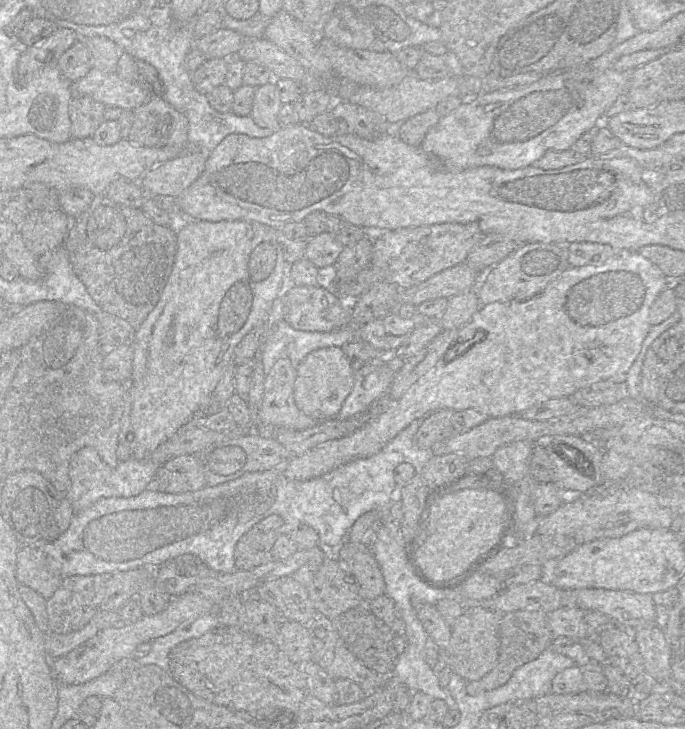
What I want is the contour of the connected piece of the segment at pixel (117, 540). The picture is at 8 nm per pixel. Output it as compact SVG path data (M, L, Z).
M425 417L413 421L378 453L367 458L360 458L346 463L334 470L305 481L291 480L284 475L285 464L277 465L270 470L249 472L240 477L214 486L206 485L195 491L163 492L158 489L156 476L152 484L134 496L104 497L92 506L79 510L69 528L58 538L51 541L60 557L73 570L94 570L93 572L119 572L142 565L159 565L166 560L185 553L197 555L214 572L230 573L236 570L235 548L240 537L254 525L269 515L276 514L283 519L278 536L289 535L300 525L307 525L317 531L322 548L337 549L346 539L354 522L370 511L379 513L379 528L370 545L368 545L381 569L385 593L395 602L399 618L406 625L405 637L408 645L399 655L391 676L399 678L410 691L423 692L434 700L442 699L449 710L457 709L457 703L450 692L440 685L438 675L423 659L423 650L429 639L415 611L419 603L435 605L445 598L460 598L458 590L438 590L430 587L415 572L410 559L410 546L405 543L399 522L390 513L391 501L400 500L400 488L394 478L395 468L403 462L410 463L416 474L422 474L427 461L434 456L431 449L422 449L415 445L418 428Z

